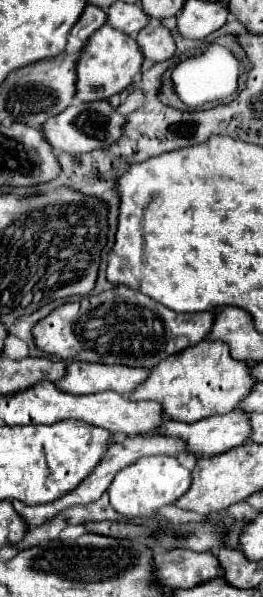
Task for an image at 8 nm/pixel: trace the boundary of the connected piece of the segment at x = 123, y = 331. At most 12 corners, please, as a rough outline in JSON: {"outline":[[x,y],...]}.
{"outline":[[131,287],[65,303],[33,329],[59,359],[155,367],[215,311]]}

